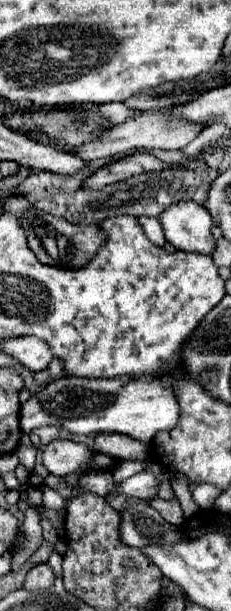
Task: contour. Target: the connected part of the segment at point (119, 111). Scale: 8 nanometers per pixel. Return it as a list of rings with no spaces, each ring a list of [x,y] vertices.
[[[114,102],[114,104],[102,104],[98,110],[100,110],[100,114],[102,114],[104,118],[108,118],[110,126],[122,124],[122,122],[126,122],[128,118],[134,118],[136,114],[140,114],[140,112],[132,112],[130,108],[126,108],[126,106],[120,104],[120,102]]]

